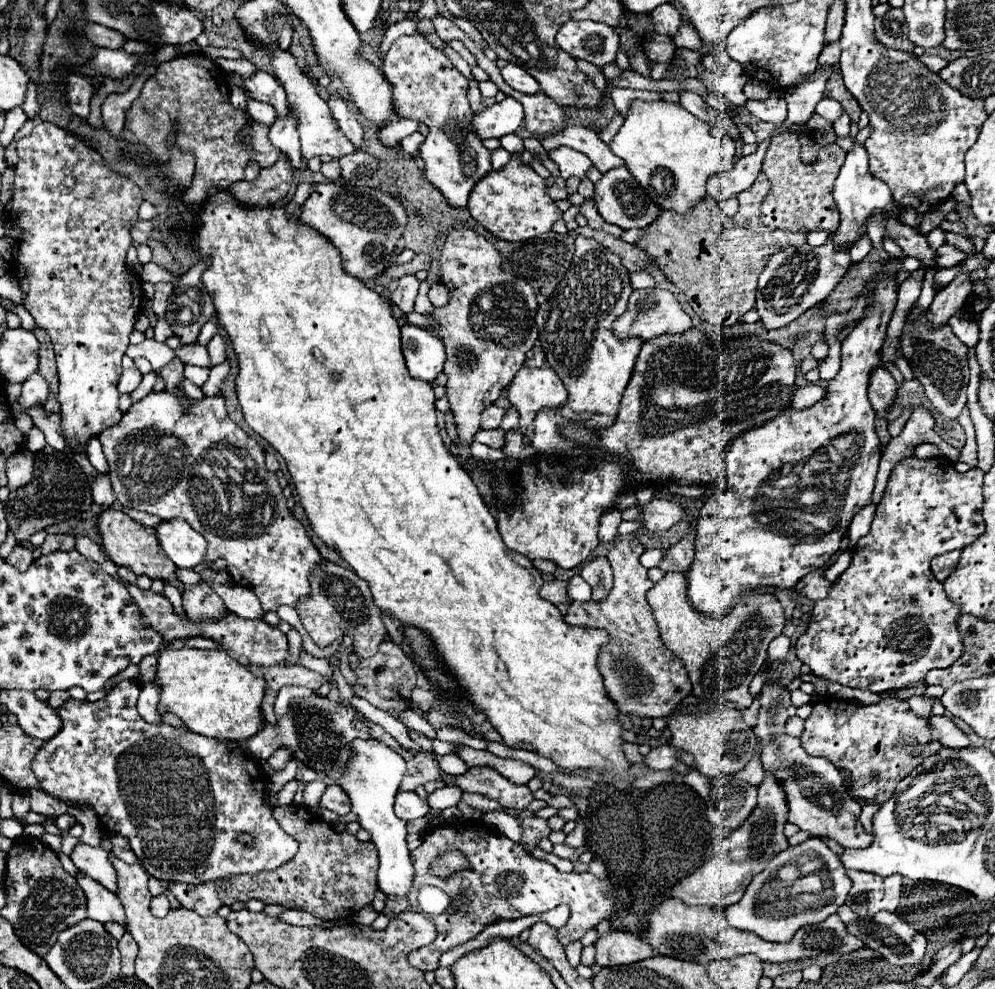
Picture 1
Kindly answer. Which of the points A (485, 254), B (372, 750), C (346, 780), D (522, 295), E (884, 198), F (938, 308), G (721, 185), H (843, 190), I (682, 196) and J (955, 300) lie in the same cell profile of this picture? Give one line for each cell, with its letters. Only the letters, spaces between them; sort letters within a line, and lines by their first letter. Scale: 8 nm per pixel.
A D
B C
E H
F J
G
I

